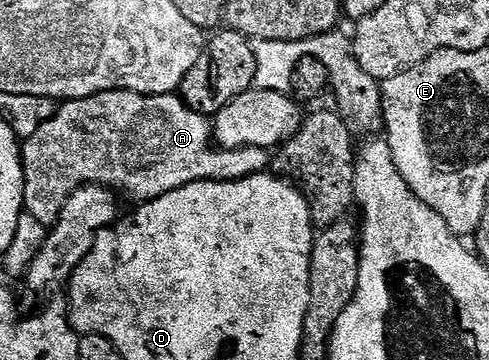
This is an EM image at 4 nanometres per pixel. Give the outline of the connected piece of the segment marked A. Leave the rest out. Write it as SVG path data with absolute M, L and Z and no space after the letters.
M110 88L88 98L64 101L55 114L33 132L33 136L25 139L21 149L23 209L45 228L54 226L69 195L83 186L106 186L120 195L136 198L136 203L146 204L165 196L165 192L194 182L232 182L262 174L269 166L268 151L262 146L224 150L213 144L213 126L208 115L191 109L178 93L138 94L132 90Z

